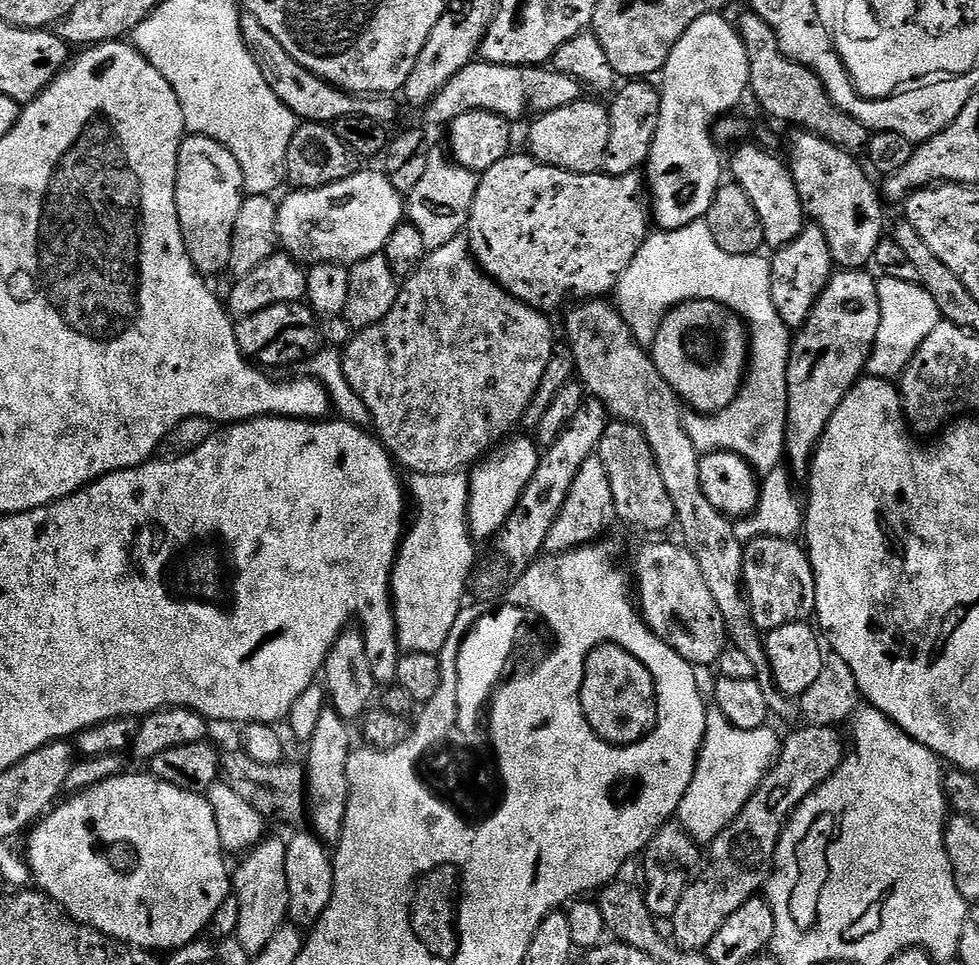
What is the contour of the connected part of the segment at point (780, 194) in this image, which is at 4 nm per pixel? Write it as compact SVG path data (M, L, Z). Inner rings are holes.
M744 142L732 156L731 179L742 190L750 202L754 202L754 210L758 210L758 218L762 222L764 242L769 249L775 250L794 242L806 227L806 213L802 206L802 198L798 194L798 186L794 186L792 169L784 164L772 152L759 148L756 144Z

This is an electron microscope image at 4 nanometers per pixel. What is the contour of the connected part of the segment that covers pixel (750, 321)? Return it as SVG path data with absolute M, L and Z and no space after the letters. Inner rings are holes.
M696 220L690 226L682 226L673 232L667 230L656 230L649 235L644 241L644 245L638 250L636 260L627 267L626 272L616 284L614 289L614 300L622 314L624 321L630 326L631 332L635 336L635 340L639 342L643 348L650 348L654 341L658 330L665 317L673 308L679 304L684 304L690 300L712 300L715 304L722 304L725 308L729 308L736 313L741 320L744 321L750 333L750 363L748 371L744 378L744 385L740 387L740 393L730 402L730 406L726 406L721 412L713 412L711 414L688 414L684 417L684 429L686 434L690 434L690 442L694 442L696 451L701 454L709 452L733 452L747 460L751 468L756 469L757 473L767 474L773 472L776 468L781 467L782 461L785 459L784 439L786 438L786 422L788 421L788 382L786 372L788 370L788 349L792 347L793 337L790 335L790 329L782 322L782 318L778 314L778 310L774 310L774 298L770 292L770 282L772 281L772 261L767 255L757 254L755 256L739 256L738 254L726 254L726 250L722 250L722 246L718 246L718 242L714 242L714 234L710 230L710 226L704 220Z

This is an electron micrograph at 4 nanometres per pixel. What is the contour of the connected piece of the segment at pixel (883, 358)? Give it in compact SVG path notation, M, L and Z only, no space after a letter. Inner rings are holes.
M881 275L876 285L880 299L880 325L866 372L872 378L898 378L903 374L910 358L914 358L918 346L926 342L926 338L934 331L934 326L940 324L942 317L938 302L921 283L911 284Z

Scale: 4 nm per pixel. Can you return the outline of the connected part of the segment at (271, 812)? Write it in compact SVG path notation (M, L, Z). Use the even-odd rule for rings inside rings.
M247 750L225 751L220 758L220 775L224 784L250 804L268 822L281 820L292 824L306 812L306 772L296 764L281 762L263 764L252 757Z

